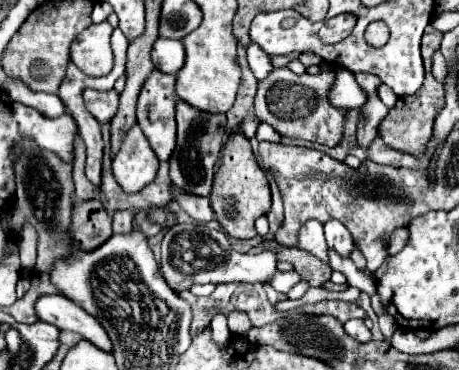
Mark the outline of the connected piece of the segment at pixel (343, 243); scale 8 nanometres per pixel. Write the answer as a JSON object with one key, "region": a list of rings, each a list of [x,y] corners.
{"region":[[[330,220],[324,224],[324,234],[326,234],[326,242],[328,246],[340,254],[342,258],[350,258],[352,254],[352,248],[354,248],[354,242],[352,242],[352,236],[350,232],[346,230],[346,226],[338,220]]]}

